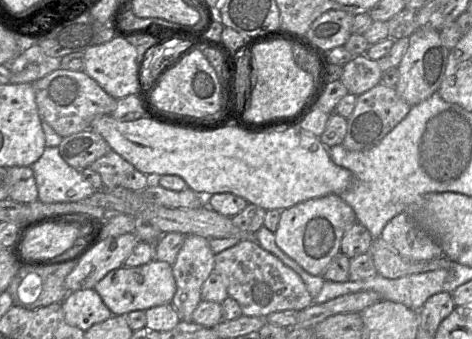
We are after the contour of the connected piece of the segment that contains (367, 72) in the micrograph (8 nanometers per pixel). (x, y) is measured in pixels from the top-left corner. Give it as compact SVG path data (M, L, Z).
M363 54L354 56L343 66L340 81L348 93L359 96L380 84L381 77L382 71L378 62Z

